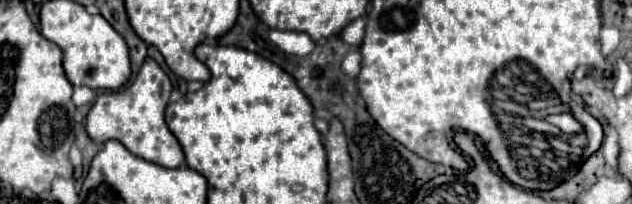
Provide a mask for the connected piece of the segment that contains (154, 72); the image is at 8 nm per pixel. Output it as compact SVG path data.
M147 57L145 63L139 69L139 75L135 77L133 85L127 89L121 89L117 93L103 93L97 97L93 107L87 113L87 135L95 143L105 143L109 139L121 141L133 155L157 163L161 167L175 169L183 165L185 155L181 151L179 141L169 131L163 111L167 107L171 93L171 81L167 73L151 59Z

